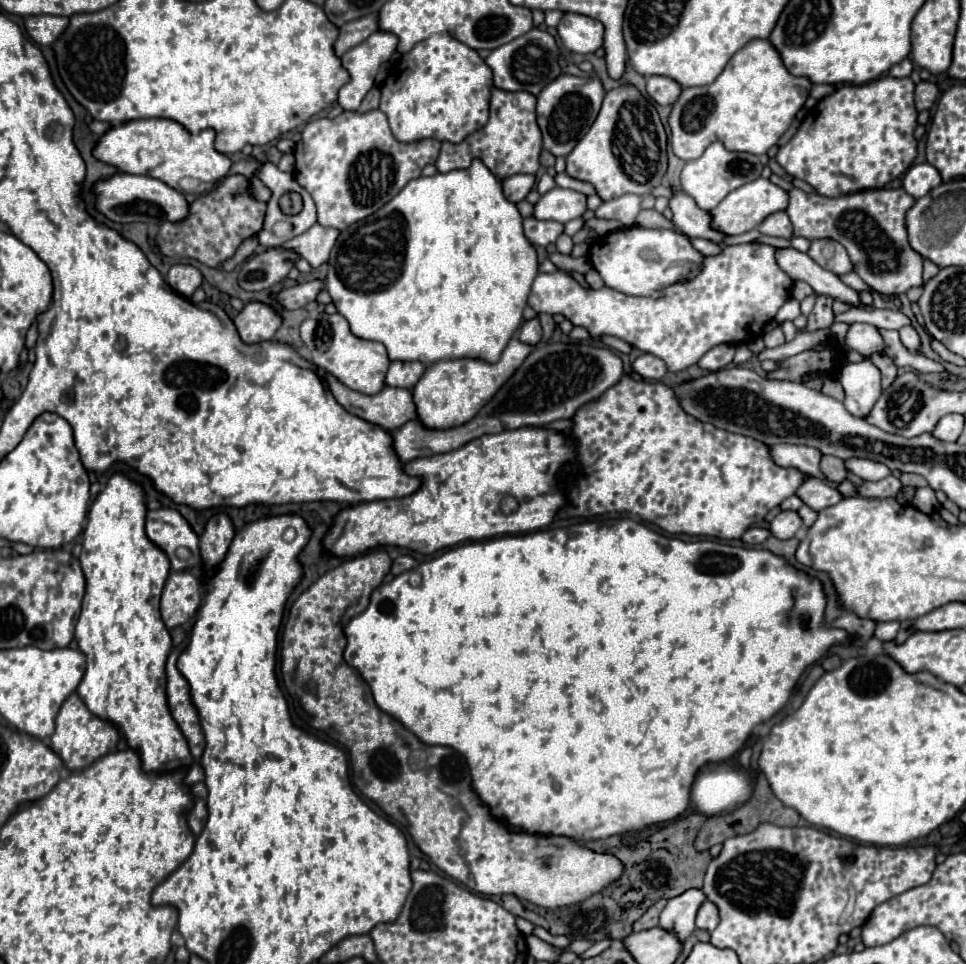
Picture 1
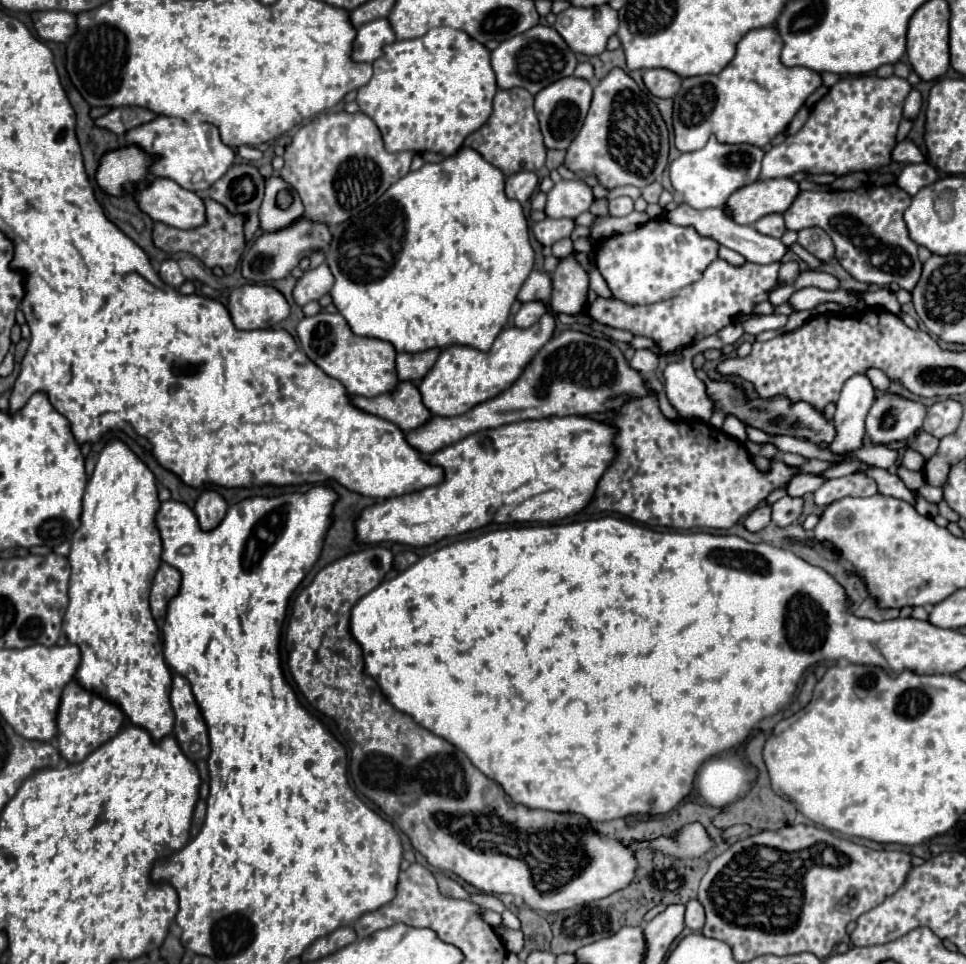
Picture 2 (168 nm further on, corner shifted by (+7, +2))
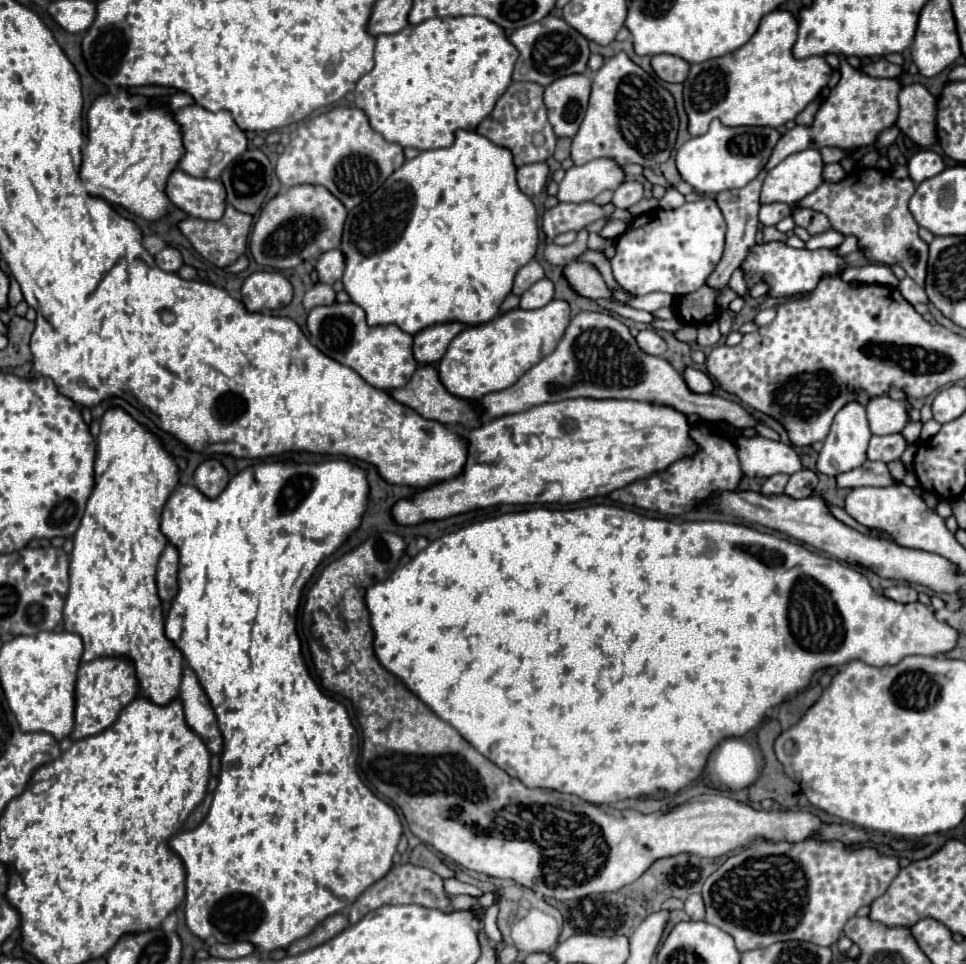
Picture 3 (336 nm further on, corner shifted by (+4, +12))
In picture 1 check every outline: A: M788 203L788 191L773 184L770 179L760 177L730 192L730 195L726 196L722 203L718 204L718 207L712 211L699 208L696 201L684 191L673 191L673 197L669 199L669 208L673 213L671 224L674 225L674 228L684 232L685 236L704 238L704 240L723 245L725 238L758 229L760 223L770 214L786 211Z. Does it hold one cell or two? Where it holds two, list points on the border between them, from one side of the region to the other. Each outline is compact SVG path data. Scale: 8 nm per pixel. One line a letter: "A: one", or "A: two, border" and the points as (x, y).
A: two, border (710, 211), (712, 225), (730, 235)

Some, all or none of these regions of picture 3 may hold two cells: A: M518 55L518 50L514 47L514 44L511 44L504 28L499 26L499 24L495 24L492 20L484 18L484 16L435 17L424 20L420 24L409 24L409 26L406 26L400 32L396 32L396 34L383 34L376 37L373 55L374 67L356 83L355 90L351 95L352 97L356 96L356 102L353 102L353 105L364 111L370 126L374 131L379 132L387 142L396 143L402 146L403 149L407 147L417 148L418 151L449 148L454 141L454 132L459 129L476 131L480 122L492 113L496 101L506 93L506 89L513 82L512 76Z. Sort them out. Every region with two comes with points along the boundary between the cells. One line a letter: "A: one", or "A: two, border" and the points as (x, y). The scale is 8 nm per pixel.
A: one

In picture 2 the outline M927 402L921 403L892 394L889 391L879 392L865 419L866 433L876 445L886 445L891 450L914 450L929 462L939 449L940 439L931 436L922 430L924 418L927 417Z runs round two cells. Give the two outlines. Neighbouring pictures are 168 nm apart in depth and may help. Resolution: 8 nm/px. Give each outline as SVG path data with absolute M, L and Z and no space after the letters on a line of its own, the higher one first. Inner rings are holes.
M879 392L865 419L866 433L876 445L886 445L912 438L927 417L927 402L921 403L892 394Z
M922 429L918 431L918 433L912 438L908 438L907 440L898 441L898 442L890 442L886 444L886 448L890 448L891 450L914 450L923 456L925 462L929 462L939 449L940 439L931 436L928 432L924 432Z

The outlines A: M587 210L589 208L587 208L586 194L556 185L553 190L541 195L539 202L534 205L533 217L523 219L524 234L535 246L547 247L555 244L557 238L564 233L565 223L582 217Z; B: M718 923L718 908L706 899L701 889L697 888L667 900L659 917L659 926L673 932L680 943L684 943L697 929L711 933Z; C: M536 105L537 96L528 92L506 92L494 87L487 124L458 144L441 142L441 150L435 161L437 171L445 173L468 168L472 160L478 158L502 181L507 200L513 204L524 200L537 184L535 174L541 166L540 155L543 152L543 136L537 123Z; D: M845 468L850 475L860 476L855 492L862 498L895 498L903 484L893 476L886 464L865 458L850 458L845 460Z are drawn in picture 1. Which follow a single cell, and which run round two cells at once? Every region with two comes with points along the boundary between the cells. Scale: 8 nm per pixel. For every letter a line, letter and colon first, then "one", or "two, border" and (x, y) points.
A: two, border (533, 217), (559, 221), (563, 225)
B: two, border (706, 900), (700, 904), (695, 913), (694, 925), (697, 928)
C: two, border (534, 175), (531, 173), (518, 173), (509, 175), (502, 181)
D: two, border (890, 474), (882, 479), (860, 481)

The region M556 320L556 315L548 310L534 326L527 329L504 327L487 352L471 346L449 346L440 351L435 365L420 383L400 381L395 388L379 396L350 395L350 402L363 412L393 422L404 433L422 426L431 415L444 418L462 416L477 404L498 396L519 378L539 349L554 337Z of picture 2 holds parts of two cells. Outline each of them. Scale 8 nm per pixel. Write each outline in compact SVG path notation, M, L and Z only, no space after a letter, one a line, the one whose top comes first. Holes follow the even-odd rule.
M548 310L527 329L504 327L487 352L471 346L449 346L441 350L435 365L417 384L425 408L433 416L452 418L462 416L477 404L498 396L519 378L539 349L554 337L556 320L556 315Z
M408 381L371 398L350 395L350 402L363 412L393 422L404 433L422 426L432 415L423 404L418 385Z

